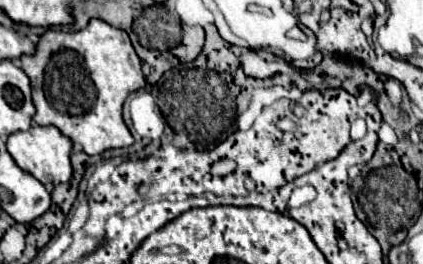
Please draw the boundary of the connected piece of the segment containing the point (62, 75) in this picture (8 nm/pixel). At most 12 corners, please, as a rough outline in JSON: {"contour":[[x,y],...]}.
{"contour":[[47,30],[21,56],[33,120],[85,154],[133,144],[125,30]]}

